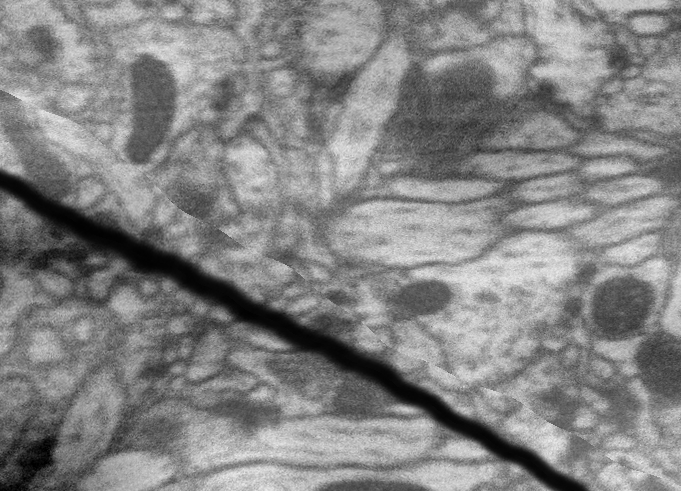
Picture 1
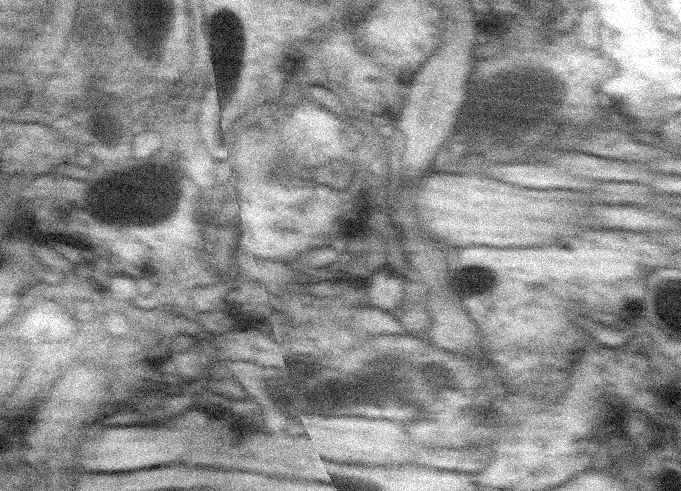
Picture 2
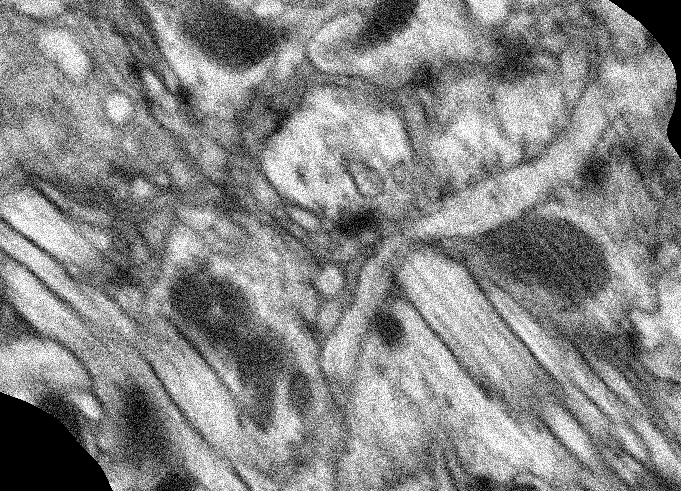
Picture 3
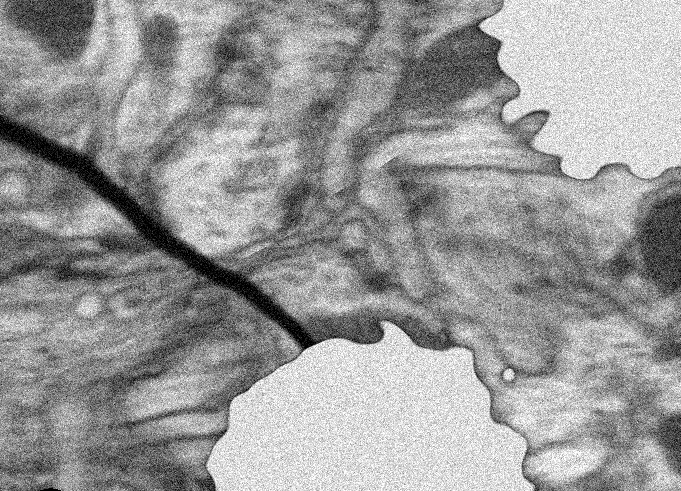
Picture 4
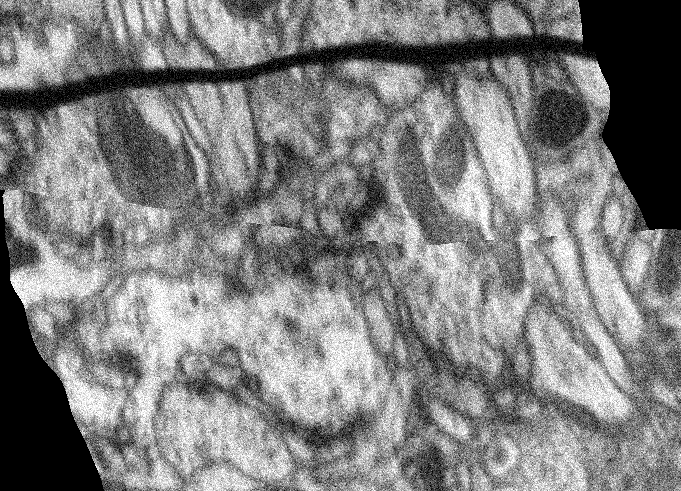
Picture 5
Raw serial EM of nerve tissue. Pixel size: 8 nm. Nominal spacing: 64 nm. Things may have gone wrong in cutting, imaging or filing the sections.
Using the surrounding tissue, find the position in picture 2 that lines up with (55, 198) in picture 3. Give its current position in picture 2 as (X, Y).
(135, 419)

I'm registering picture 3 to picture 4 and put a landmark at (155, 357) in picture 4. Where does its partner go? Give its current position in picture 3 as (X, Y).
(71, 194)

